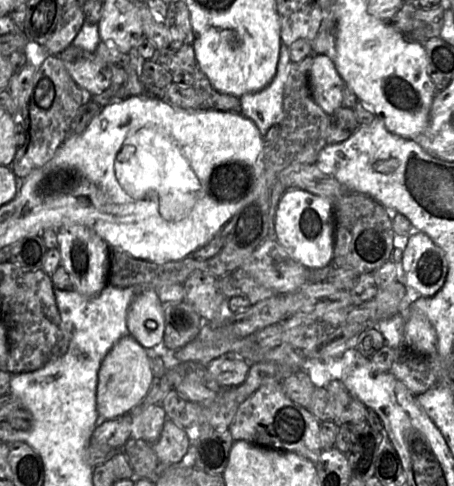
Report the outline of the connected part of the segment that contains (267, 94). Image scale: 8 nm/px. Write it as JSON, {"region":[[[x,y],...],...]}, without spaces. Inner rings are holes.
{"region":[[[281,43],[277,72],[273,80],[262,90],[240,97],[241,114],[255,123],[262,136],[283,119],[283,99],[290,63],[289,46]]]}

